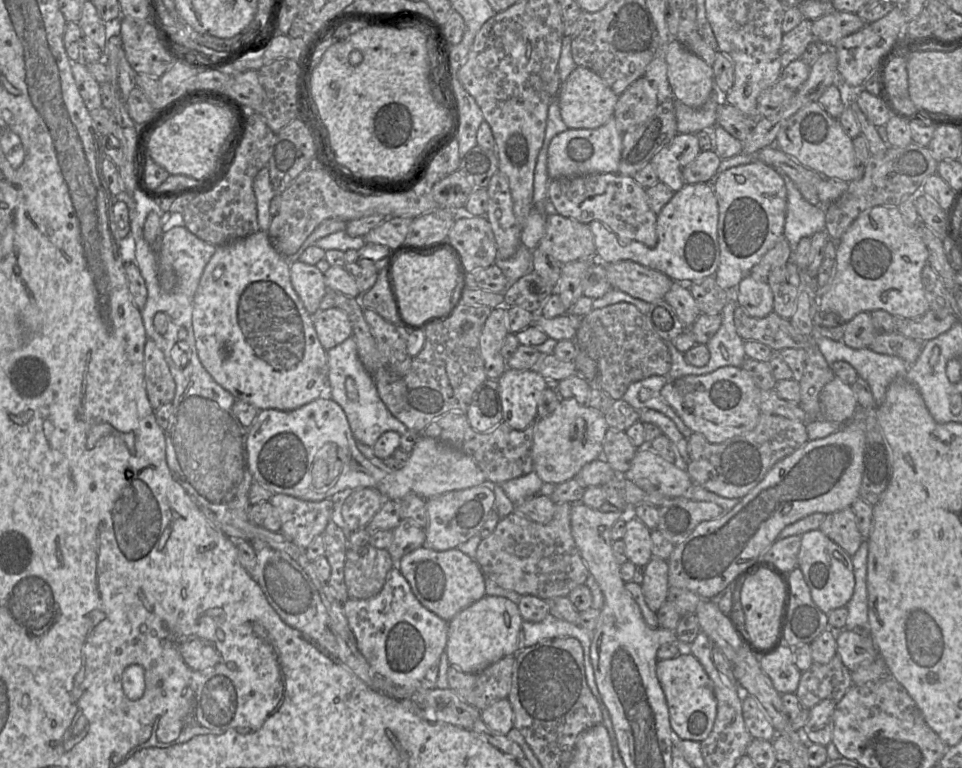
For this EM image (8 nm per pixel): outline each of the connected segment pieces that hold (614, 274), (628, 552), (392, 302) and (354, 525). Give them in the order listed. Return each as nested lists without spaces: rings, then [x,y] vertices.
[[[632,261],[606,264],[605,267],[612,289],[648,303],[664,300],[674,283],[664,273]]]
[[[637,518],[627,521],[625,527],[626,532],[623,538],[625,556],[629,562],[643,568],[653,558],[652,530]]]
[[[384,269],[379,272],[374,286],[362,293],[359,300],[364,308],[369,308],[380,314],[387,321],[407,326],[400,316],[398,299],[394,293],[392,270],[386,273]]]
[[[357,488],[352,490],[354,491],[343,501],[334,502],[331,516],[331,521],[346,533],[366,528],[374,515],[389,500],[376,489]]]

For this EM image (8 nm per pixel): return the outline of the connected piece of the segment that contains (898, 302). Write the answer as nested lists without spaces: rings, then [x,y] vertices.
[[[876,206],[862,212],[836,243],[835,264],[830,281],[817,286],[816,306],[831,310],[846,322],[861,312],[883,310],[896,317],[917,318],[930,310],[922,284],[922,270],[928,264],[929,252],[921,230],[909,225],[898,206]]]

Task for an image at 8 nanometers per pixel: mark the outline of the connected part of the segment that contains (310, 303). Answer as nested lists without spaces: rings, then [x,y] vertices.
[[[300,261],[291,263],[289,269],[293,289],[308,313],[315,314],[328,289],[324,273],[315,265]]]

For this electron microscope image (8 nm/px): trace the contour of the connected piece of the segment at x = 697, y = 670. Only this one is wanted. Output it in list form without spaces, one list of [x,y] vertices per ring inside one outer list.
[[[692,654],[672,659],[661,659],[656,674],[665,693],[669,708],[670,725],[682,740],[702,742],[711,733],[717,715],[714,683],[699,660]]]

